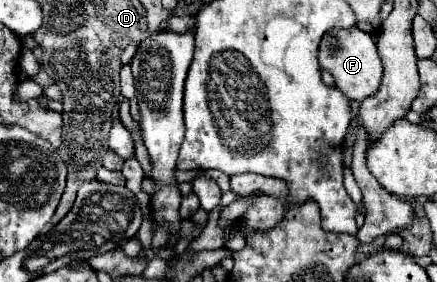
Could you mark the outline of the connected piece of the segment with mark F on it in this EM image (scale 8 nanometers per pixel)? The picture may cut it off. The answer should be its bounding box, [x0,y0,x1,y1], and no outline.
[318,27,382,101]

